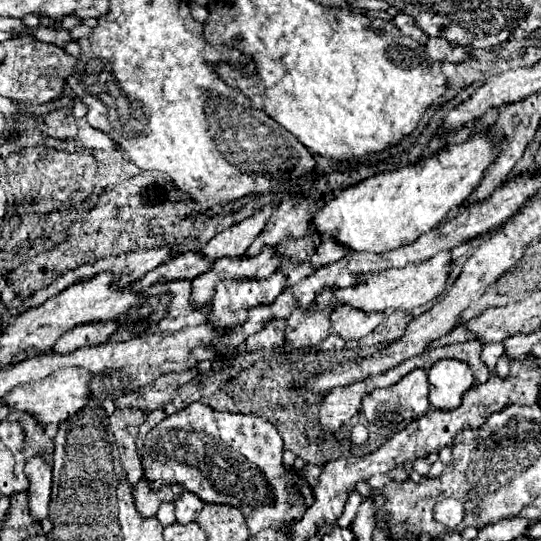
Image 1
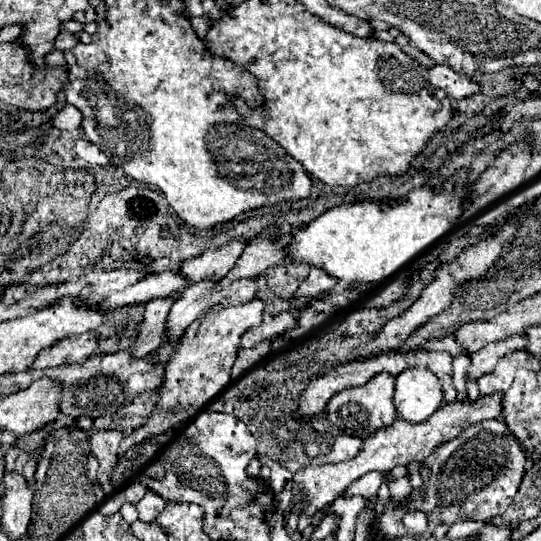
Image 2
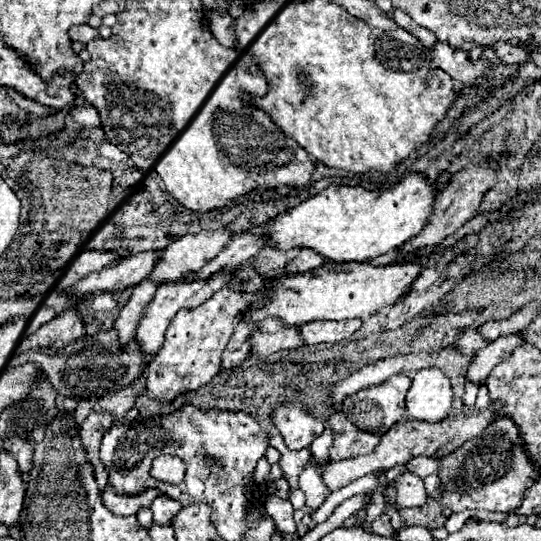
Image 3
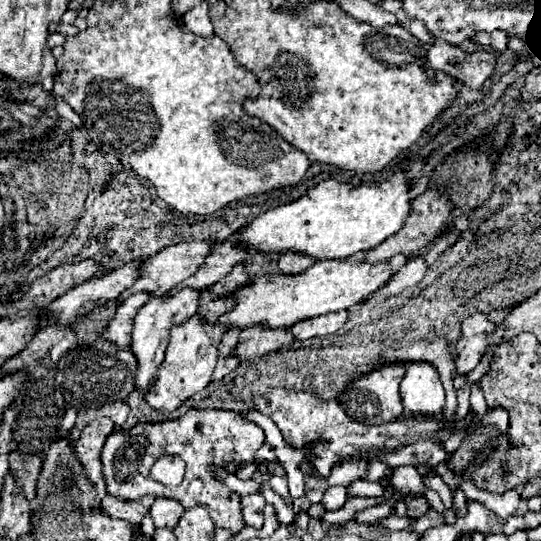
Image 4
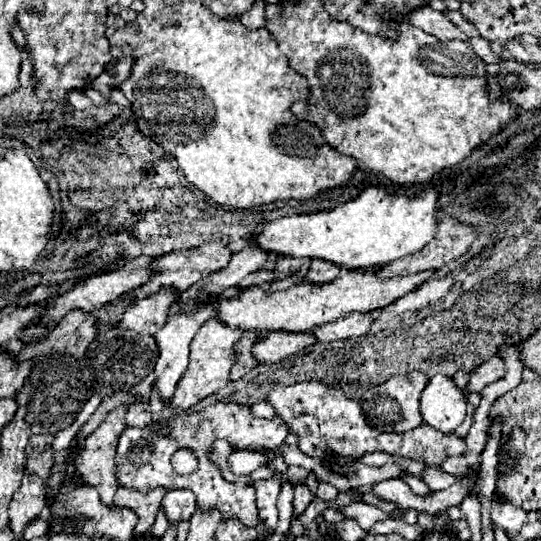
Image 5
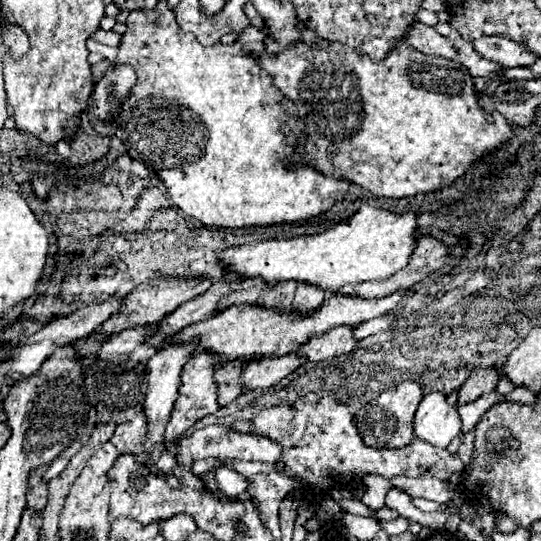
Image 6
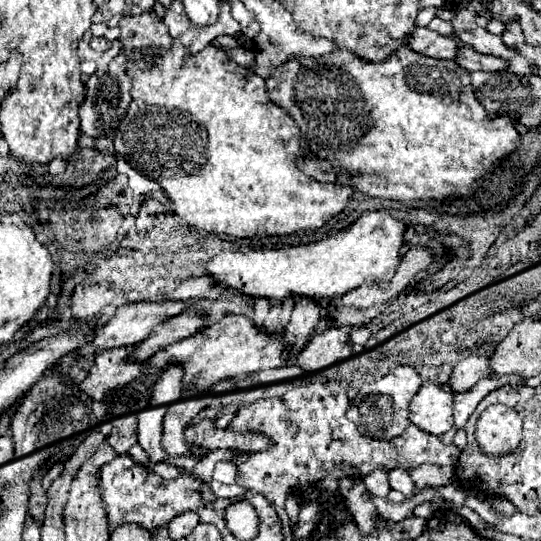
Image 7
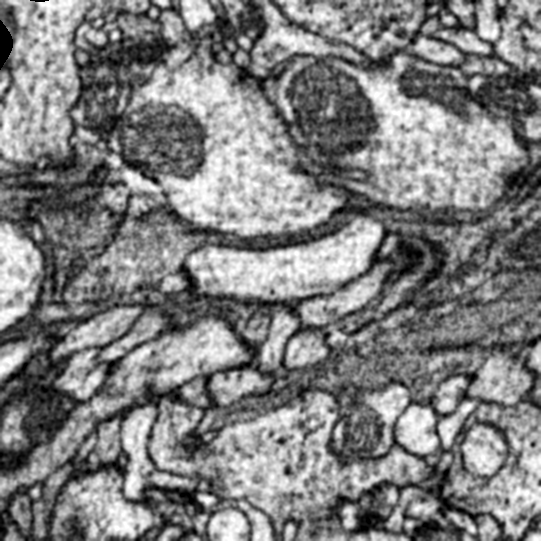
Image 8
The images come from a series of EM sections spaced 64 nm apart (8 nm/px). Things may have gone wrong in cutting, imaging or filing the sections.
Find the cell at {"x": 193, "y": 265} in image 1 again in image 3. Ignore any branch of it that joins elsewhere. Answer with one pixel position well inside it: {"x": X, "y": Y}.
{"x": 129, "y": 271}

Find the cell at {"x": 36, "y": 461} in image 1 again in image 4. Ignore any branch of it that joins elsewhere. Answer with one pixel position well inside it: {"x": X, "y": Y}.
{"x": 14, "y": 520}

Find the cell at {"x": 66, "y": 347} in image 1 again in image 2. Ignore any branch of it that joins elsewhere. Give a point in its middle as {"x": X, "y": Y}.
{"x": 75, "y": 350}

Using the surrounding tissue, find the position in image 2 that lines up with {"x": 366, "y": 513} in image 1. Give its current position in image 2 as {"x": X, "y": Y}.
{"x": 335, "y": 520}

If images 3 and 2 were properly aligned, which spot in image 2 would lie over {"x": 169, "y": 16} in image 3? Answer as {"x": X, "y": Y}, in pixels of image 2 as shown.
{"x": 154, "y": 24}

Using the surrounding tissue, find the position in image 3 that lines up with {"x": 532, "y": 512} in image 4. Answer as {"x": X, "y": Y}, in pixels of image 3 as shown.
{"x": 532, "y": 529}

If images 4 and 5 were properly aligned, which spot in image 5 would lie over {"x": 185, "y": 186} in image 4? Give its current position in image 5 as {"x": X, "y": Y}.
{"x": 226, "y": 176}

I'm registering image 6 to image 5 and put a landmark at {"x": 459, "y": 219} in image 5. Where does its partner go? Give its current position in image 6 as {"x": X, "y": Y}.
{"x": 448, "y": 229}

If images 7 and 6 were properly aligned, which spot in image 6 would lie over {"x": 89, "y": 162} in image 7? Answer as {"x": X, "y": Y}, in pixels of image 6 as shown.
{"x": 94, "y": 152}

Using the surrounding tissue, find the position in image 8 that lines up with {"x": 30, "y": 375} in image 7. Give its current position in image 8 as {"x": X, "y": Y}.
{"x": 15, "y": 365}

